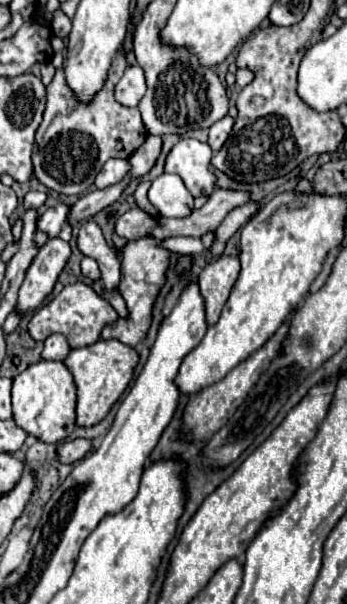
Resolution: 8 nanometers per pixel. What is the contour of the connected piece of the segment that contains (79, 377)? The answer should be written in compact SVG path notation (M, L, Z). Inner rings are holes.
M99 340L91 346L69 352L63 364L73 374L77 386L77 420L75 420L77 426L93 426L107 416L109 408L119 400L119 396L131 382L133 368L137 366L137 362L139 362L137 352L117 340Z

